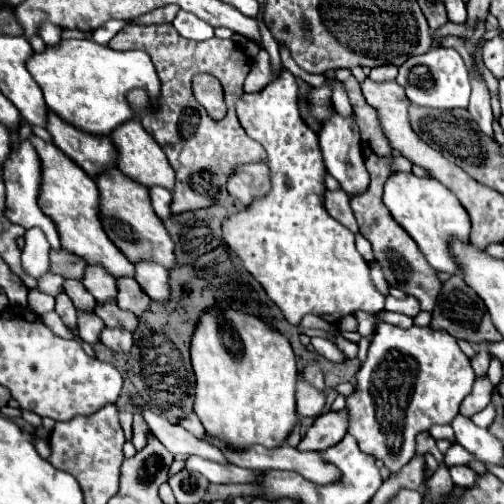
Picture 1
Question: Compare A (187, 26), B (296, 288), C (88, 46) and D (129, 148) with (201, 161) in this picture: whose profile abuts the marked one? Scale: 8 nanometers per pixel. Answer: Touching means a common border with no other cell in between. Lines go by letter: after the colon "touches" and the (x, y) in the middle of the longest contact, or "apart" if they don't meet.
A: touches (189, 38)
B: touches (245, 130)
C: touches (141, 88)
D: touches (161, 149)

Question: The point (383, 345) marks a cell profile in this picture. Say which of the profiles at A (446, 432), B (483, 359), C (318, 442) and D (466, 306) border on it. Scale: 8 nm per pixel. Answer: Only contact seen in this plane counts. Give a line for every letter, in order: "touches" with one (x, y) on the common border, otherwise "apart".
A: touches (438, 424)
B: touches (472, 367)
C: touches (348, 418)
D: touches (444, 329)

